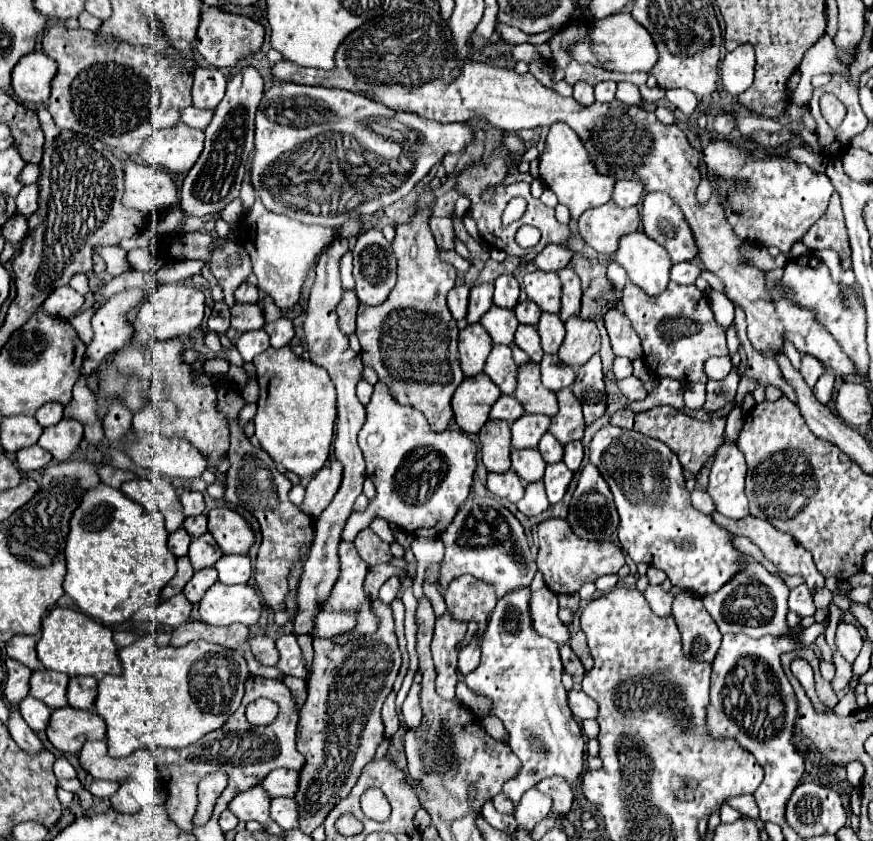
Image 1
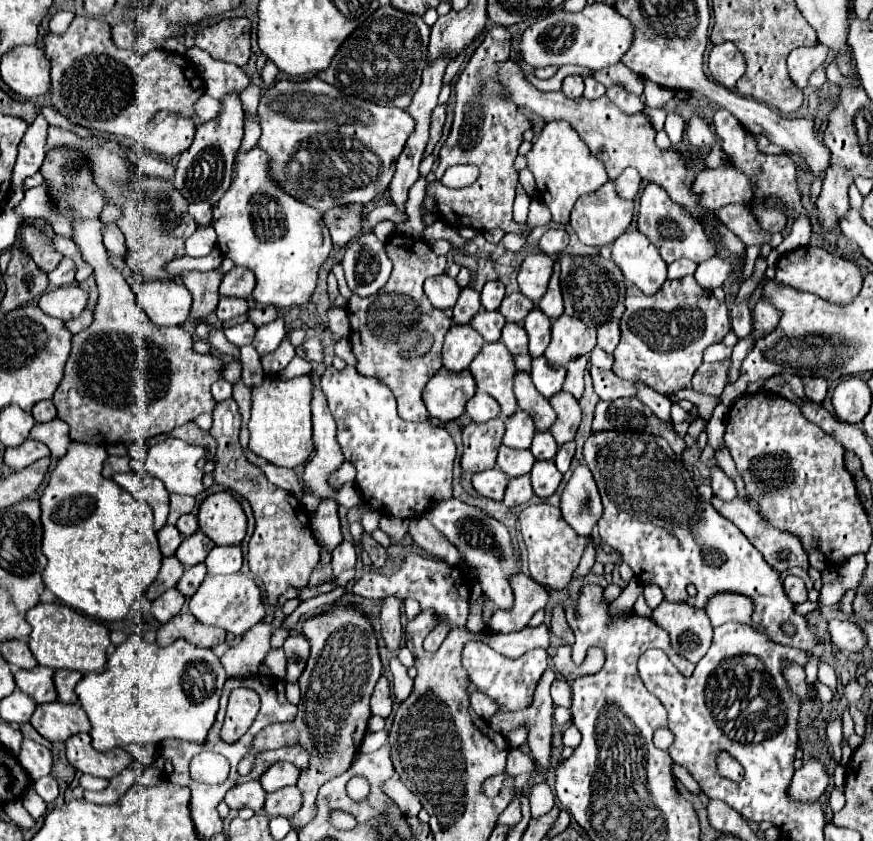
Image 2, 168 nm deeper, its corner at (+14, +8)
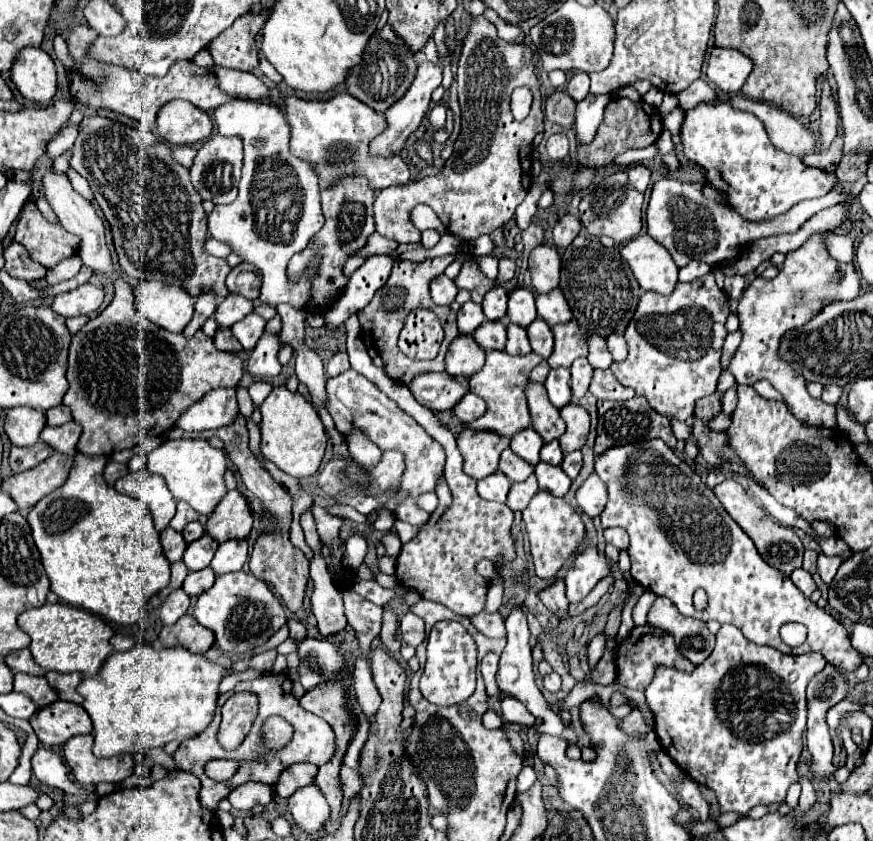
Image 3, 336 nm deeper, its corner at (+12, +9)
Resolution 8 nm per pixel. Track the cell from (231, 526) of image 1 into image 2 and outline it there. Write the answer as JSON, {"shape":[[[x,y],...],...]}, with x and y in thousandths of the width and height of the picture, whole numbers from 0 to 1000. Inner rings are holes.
{"shape":[[[244,586],[226,608],[228,629],[246,648],[274,648],[283,631],[283,615],[265,586]]]}

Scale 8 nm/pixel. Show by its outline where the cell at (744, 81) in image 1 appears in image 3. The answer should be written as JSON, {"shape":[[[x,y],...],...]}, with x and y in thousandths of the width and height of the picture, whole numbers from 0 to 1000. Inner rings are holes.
{"shape":[[[817,57],[810,74],[810,93],[833,112],[844,112],[856,90],[863,83],[863,74],[847,59]]]}

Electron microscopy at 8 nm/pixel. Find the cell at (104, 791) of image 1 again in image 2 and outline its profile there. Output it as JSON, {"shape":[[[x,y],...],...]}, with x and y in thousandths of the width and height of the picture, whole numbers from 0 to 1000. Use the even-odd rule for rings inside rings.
{"shape":[[[95,920],[92,924],[90,932],[97,939],[118,939],[124,935],[125,927],[109,924],[103,920]]]}

